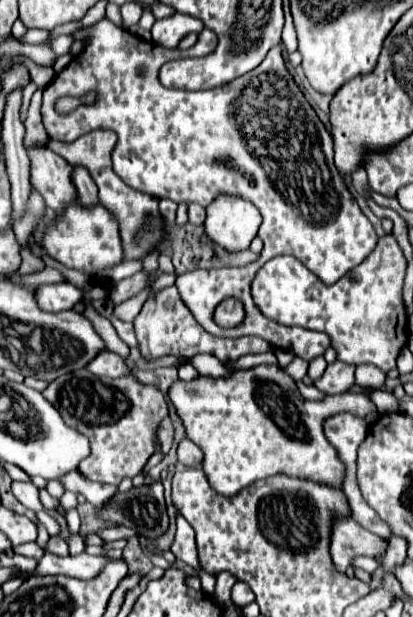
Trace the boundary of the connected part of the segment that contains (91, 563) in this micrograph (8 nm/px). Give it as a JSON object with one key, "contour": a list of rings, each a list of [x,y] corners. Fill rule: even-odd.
{"contour":[[[44,552],[44,556],[40,558],[38,566],[34,572],[18,572],[16,576],[20,578],[30,578],[30,576],[54,576],[54,574],[62,574],[62,576],[72,576],[72,578],[80,578],[80,580],[88,580],[90,576],[96,576],[96,572],[100,572],[100,568],[104,568],[104,564],[108,564],[108,558],[100,558],[100,556],[90,556],[86,552],[76,554],[76,556],[56,556],[50,552]]]}

